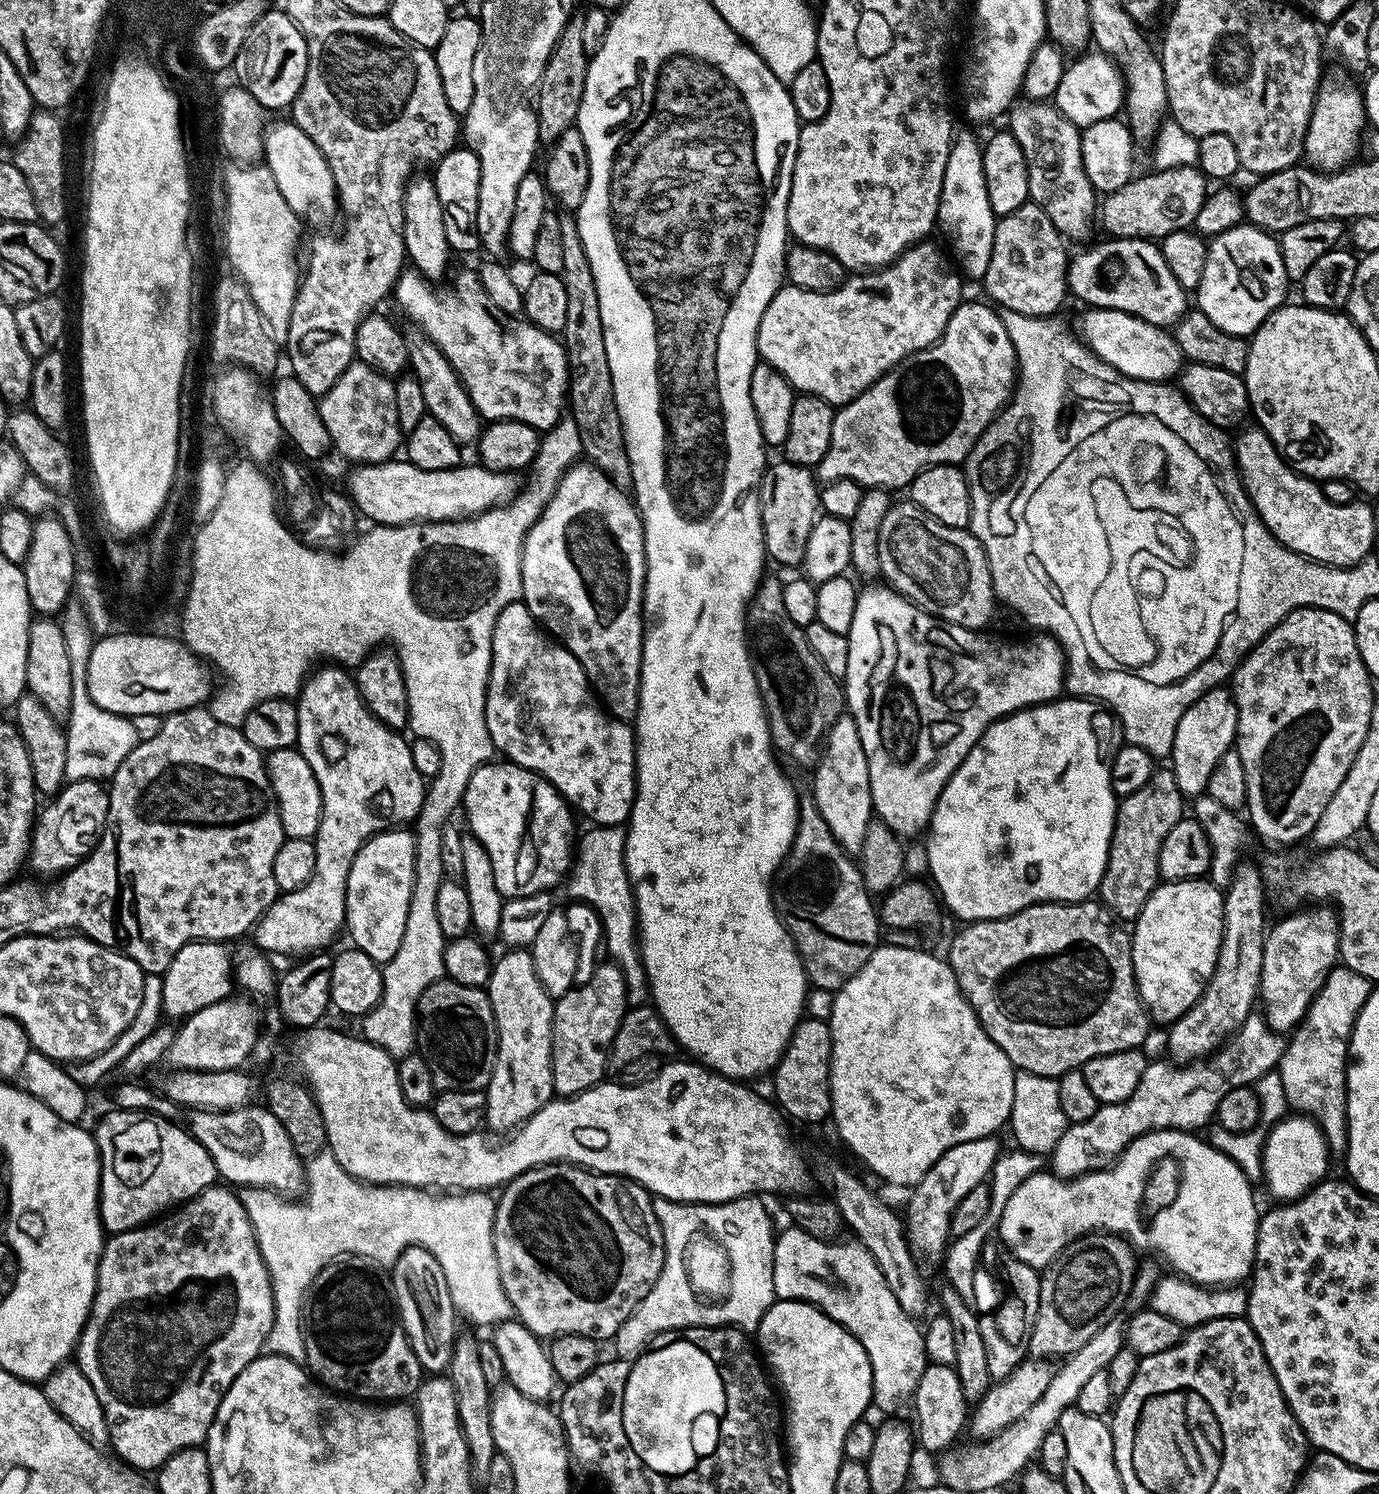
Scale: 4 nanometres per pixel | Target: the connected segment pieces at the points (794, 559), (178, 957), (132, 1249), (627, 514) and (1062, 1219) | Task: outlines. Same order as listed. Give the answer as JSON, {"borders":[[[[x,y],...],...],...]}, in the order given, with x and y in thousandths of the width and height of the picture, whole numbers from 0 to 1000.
{"borders":[[[[565,309],[553,317],[550,325],[551,351],[554,355],[554,369],[566,378],[579,378],[584,368],[585,361],[596,345],[595,325],[589,313]]],[[[141,629],[126,639],[123,647],[117,651],[120,681],[125,680],[128,684],[131,684],[149,673],[166,669],[167,661],[170,660],[170,640],[165,638],[165,635],[166,633],[162,631]]],[[[154,794],[146,797],[141,802],[117,813],[112,818],[95,822],[94,825],[79,827],[76,829],[75,836],[73,840],[68,871],[58,897],[55,899],[54,910],[57,914],[57,920],[60,923],[61,921],[64,923],[64,926],[67,928],[73,944],[75,944],[75,950],[78,952],[78,961],[81,963],[80,971],[91,981],[99,984],[107,984],[104,983],[115,984],[126,973],[136,969],[144,969],[150,965],[151,958],[164,930],[168,927],[170,922],[173,922],[175,916],[192,904],[191,899],[199,885],[200,875],[197,868],[197,857],[194,854],[194,848],[191,846],[190,839],[186,833],[186,827],[181,815],[175,807],[173,800],[168,795],[160,795]]],[[[418,309],[409,317],[405,323],[397,338],[393,341],[390,349],[384,352],[379,365],[379,404],[384,408],[389,417],[394,419],[405,430],[409,432],[422,446],[426,452],[436,472],[447,482],[458,483],[464,472],[464,446],[466,446],[466,432],[467,432],[467,352],[464,349],[464,343],[452,327],[445,325],[437,315],[426,309]]],[[[843,755],[839,758],[832,758],[825,762],[822,762],[822,764],[816,767],[815,771],[809,778],[796,784],[788,784],[786,787],[778,787],[774,789],[769,788],[760,783],[751,784],[747,788],[744,788],[744,791],[741,791],[741,794],[738,794],[738,797],[735,797],[735,799],[732,799],[732,805],[730,805],[730,810],[727,810],[727,815],[724,820],[724,828],[726,829],[724,831],[727,833],[727,835],[734,837],[735,841],[737,841],[741,845],[744,845],[744,847],[756,850],[761,846],[764,846],[766,841],[774,833],[780,830],[784,830],[790,825],[805,825],[807,827],[816,828],[822,836],[826,837],[827,839],[829,839],[828,837],[838,838],[838,840],[843,841],[845,845],[850,848],[848,849],[852,853],[857,854],[859,857],[864,857],[867,859],[896,861],[904,857],[907,855],[911,843],[912,811],[911,811],[911,803],[908,801],[909,793],[901,786],[901,783],[898,783],[898,780],[894,776],[889,775],[889,772],[886,772],[883,768],[879,768],[878,765],[873,764],[872,766],[869,761],[869,760],[863,758]]]]}

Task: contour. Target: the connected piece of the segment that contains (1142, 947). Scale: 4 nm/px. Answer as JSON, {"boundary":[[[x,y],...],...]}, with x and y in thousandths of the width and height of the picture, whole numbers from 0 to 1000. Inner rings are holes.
{"boundary":[[[875,588],[869,589],[848,589],[839,592],[837,596],[834,598],[834,601],[831,604],[831,606],[828,606],[827,613],[822,616],[822,620],[820,622],[821,628],[821,646],[822,647],[822,652],[824,653],[824,662],[827,663],[827,670],[830,671],[832,675],[833,681],[836,683],[838,683],[843,687],[849,687],[852,683],[857,681],[863,677],[873,664],[876,656],[880,652],[880,647],[883,644],[883,639],[885,638],[885,631],[886,631],[886,625],[888,624],[888,597],[883,594],[881,592]]]}

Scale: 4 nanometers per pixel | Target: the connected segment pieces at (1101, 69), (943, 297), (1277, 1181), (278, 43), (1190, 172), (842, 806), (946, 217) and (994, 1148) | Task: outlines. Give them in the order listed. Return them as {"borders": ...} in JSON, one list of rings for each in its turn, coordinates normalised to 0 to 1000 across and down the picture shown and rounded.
{"borders":[[[[797,33],[781,37],[778,40],[780,41],[772,45],[770,55],[767,55],[764,65],[766,73],[784,87],[790,86],[793,82],[807,80],[811,76],[809,74],[815,72],[815,52],[809,40]]],[[[676,163],[664,163],[642,179],[616,184],[612,189],[601,195],[566,191],[561,199],[558,199],[553,216],[550,216],[549,239],[570,252],[578,263],[592,265],[604,272],[616,270],[651,242],[679,230],[692,207],[698,203],[697,183],[688,169]]],[[[935,746],[927,750],[925,753],[920,757],[920,761],[917,765],[917,788],[916,792],[920,793],[920,798],[923,801],[923,804],[933,805],[946,801],[954,793],[964,786],[963,775],[964,770],[962,763],[959,760],[959,756],[950,746]]],[[[205,7],[192,7],[180,21],[170,44],[173,58],[183,64],[193,74],[208,73],[215,67],[216,60],[222,52],[223,34],[216,17]]],[[[869,112],[843,112],[830,118],[822,117],[810,129],[803,129],[796,137],[796,150],[806,159],[840,162],[854,153],[864,153],[877,128],[877,121]]],[[[616,478],[608,479],[600,494],[598,496],[594,511],[591,512],[592,523],[589,525],[588,535],[592,536],[592,541],[599,548],[599,553],[602,553],[602,558],[608,561],[612,570],[616,572],[623,571],[625,564],[628,561],[628,553],[634,548],[632,532],[631,531],[631,515],[628,513],[628,502],[625,502],[625,494],[622,494],[622,486]]],[[[702,88],[698,89],[697,91],[695,89],[690,94],[690,100],[686,108],[679,149],[681,155],[685,155],[688,163],[687,165],[692,169],[693,176],[701,187],[703,185],[708,189],[713,188],[715,178],[718,178],[723,147],[719,143],[718,133],[715,130],[714,100],[711,94],[708,94]]],[[[713,760],[703,764],[698,764],[695,767],[689,767],[680,778],[661,796],[661,801],[658,803],[658,814],[657,813],[657,827],[661,837],[665,841],[685,840],[689,832],[690,823],[690,813],[692,807],[706,797],[706,794],[714,792],[719,783],[727,773],[724,762],[722,760]]]]}

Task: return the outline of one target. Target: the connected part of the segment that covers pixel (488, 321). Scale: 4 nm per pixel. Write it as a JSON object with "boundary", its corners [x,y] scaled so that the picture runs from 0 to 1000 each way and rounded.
{"boundary":[[[294,181],[287,186],[287,203],[299,214],[301,219],[321,234],[334,252],[345,275],[352,282],[375,281],[389,288],[401,286],[410,278],[412,270],[412,243],[409,231],[401,223],[394,222],[377,213],[360,209],[344,181],[334,182],[328,193],[314,191],[306,183]]]}

